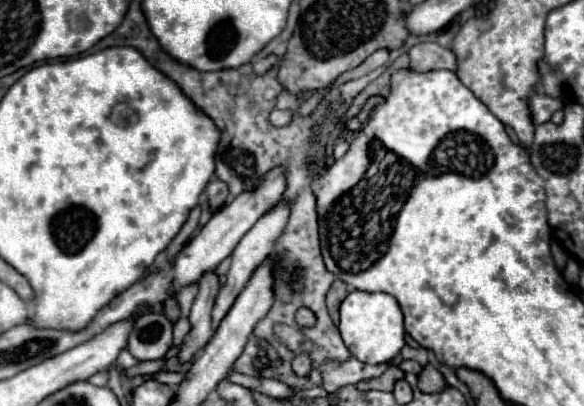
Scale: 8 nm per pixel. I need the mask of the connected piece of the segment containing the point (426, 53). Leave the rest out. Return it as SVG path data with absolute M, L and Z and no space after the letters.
M419 43L409 51L409 59L411 65L409 69L415 73L427 73L427 71L435 71L435 69L449 69L449 71L457 71L457 61L455 55L437 45L437 43Z

